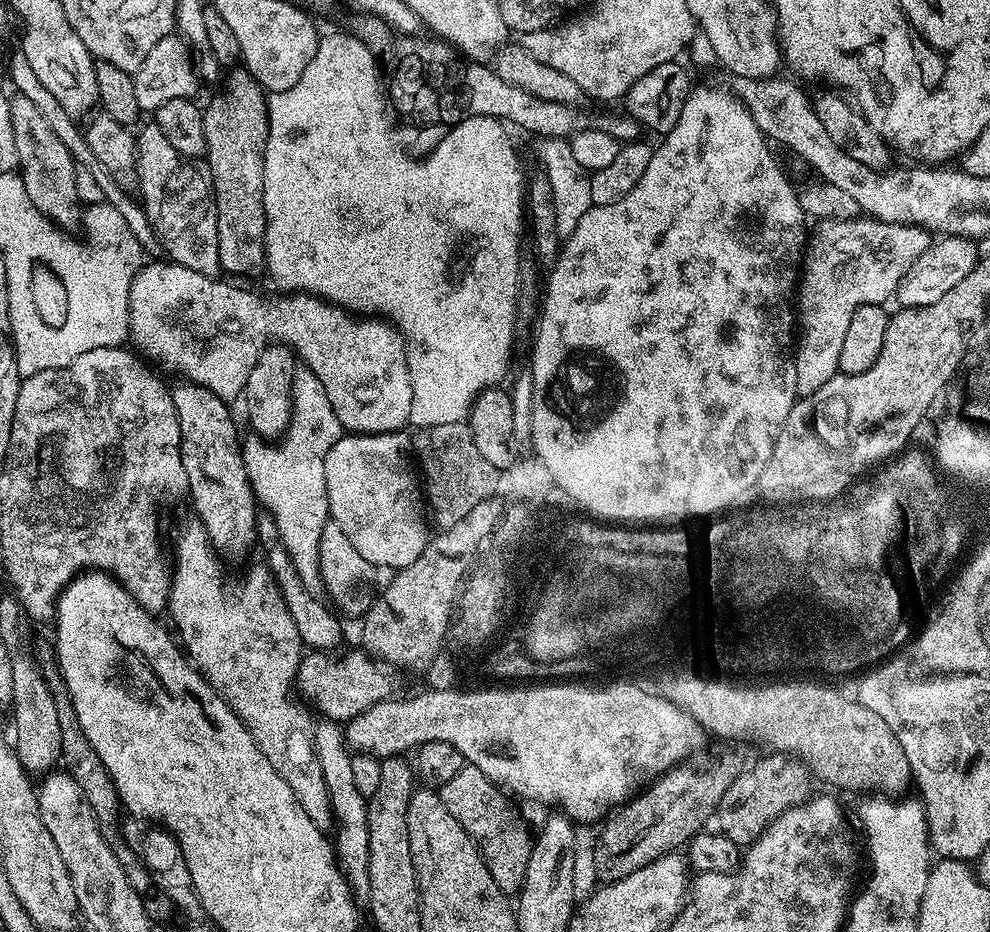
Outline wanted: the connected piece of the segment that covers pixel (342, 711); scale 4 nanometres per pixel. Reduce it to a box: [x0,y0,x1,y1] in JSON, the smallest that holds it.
[296,650,389,722]

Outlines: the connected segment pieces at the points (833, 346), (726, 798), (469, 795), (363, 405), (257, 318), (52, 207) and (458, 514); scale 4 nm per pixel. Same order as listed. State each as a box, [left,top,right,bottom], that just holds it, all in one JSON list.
[[794,218,930,397],[714,754,810,846],[438,763,534,893],[287,294,411,434],[128,263,270,402],[10,95,81,224],[414,423,498,530]]

